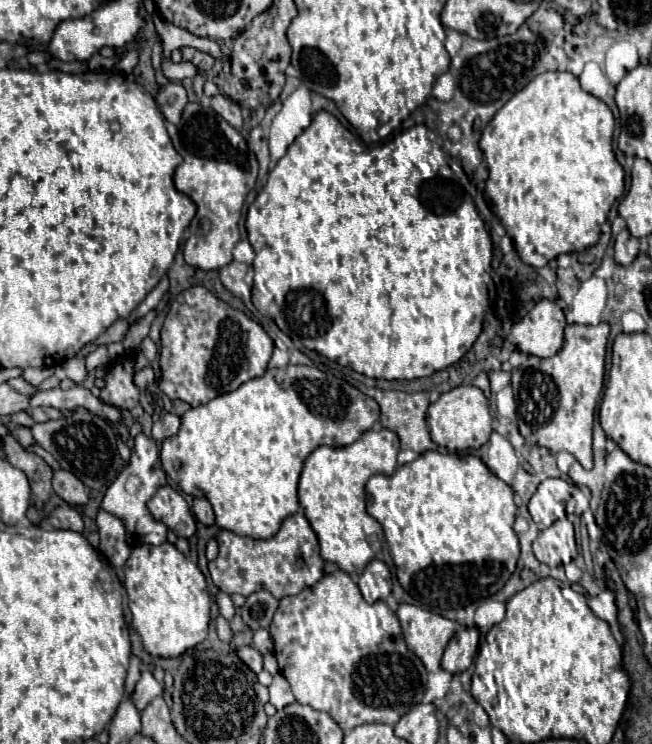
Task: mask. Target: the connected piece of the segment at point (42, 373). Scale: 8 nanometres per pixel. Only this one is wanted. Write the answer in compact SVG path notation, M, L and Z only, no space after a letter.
M41 366L38 368L27 368L23 371L23 377L33 386L38 386L45 379L54 374L54 367Z

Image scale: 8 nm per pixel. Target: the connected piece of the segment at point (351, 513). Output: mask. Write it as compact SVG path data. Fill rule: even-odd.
M368 430L364 432L354 444L350 446L320 446L316 448L304 462L300 482L298 482L298 498L300 498L300 508L304 516L308 518L310 526L314 528L318 542L320 542L320 556L328 562L338 564L344 572L350 576L362 574L366 564L376 555L374 543L376 534L382 534L380 524L368 516L366 512L366 496L364 496L364 486L370 476L374 474L392 474L396 470L396 454L400 450L398 436L388 430Z

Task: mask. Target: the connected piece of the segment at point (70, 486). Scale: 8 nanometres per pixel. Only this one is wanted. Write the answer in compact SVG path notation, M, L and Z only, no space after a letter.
M54 470L52 488L68 504L86 504L88 502L86 486L74 474L68 474L66 470Z

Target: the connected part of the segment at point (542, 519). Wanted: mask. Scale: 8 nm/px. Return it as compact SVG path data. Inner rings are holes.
M546 478L534 492L528 512L536 524L550 526L554 520L564 518L564 506L570 498L570 484L562 478Z

